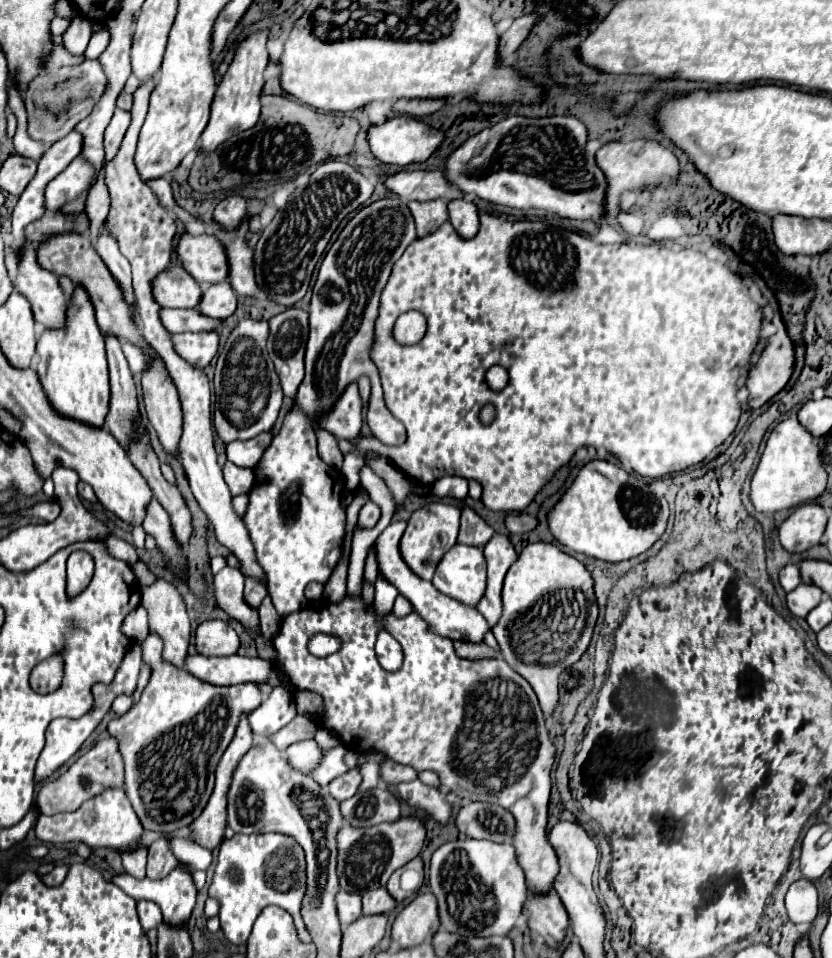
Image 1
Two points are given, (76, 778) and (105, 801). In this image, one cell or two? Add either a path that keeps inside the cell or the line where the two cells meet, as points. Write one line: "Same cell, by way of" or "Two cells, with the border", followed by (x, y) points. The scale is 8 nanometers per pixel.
Two cells, with the border (39, 813), (51, 816), (75, 812), (86, 800), (97, 796), (105, 789), (125, 789)

